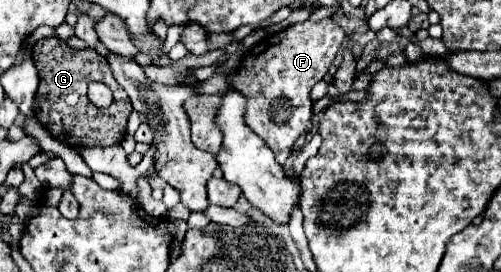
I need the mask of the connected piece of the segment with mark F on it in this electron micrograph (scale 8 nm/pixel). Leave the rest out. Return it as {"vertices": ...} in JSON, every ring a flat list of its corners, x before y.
{"vertices":[[333,18,293,24,257,42,247,52,239,72,231,78,231,86,239,86,247,96,245,122,275,152,279,164,285,164,295,140,305,128,311,128,313,102,309,92,327,74,343,40,345,32]]}

